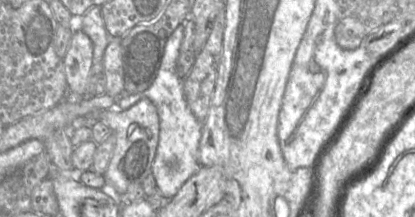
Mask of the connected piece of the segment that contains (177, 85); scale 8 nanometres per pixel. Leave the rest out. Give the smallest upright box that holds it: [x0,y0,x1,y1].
[116,25,202,201]

